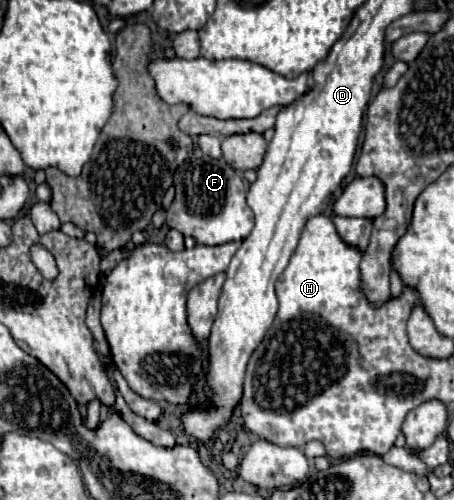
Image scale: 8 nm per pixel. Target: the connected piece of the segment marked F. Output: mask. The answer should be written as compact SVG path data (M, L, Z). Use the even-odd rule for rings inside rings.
M198 156L188 160L178 178L174 180L176 198L168 208L168 226L192 236L198 244L218 246L226 242L244 240L254 226L254 214L246 204L246 184L242 176L228 166L222 158L214 160L210 156Z

